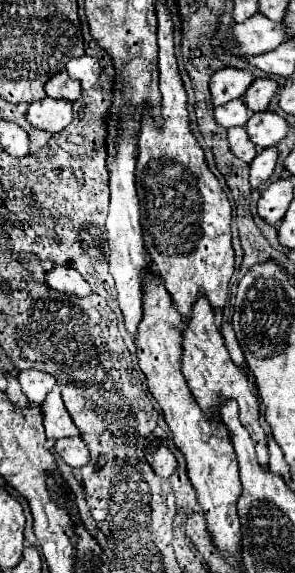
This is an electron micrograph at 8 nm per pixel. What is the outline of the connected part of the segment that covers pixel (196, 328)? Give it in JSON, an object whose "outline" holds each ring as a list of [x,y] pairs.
{"outline":[[[201,295],[193,303],[191,317],[185,321],[185,329],[181,335],[183,335],[183,341],[181,341],[181,347],[183,347],[181,373],[185,375],[193,397],[197,397],[197,403],[205,405],[205,409],[217,409],[221,401],[237,399],[239,419],[241,419],[243,427],[249,431],[251,439],[255,441],[257,459],[261,461],[261,465],[267,467],[269,457],[267,457],[267,447],[265,447],[265,431],[261,429],[261,425],[257,421],[259,419],[259,401],[249,387],[247,373],[231,359],[231,355],[223,343],[219,325],[217,325],[217,311],[213,311],[213,307],[205,295]]]}

